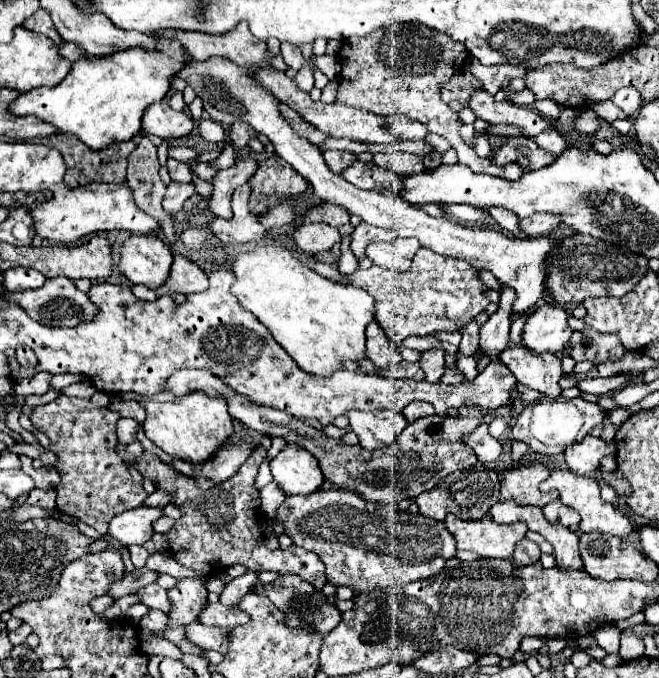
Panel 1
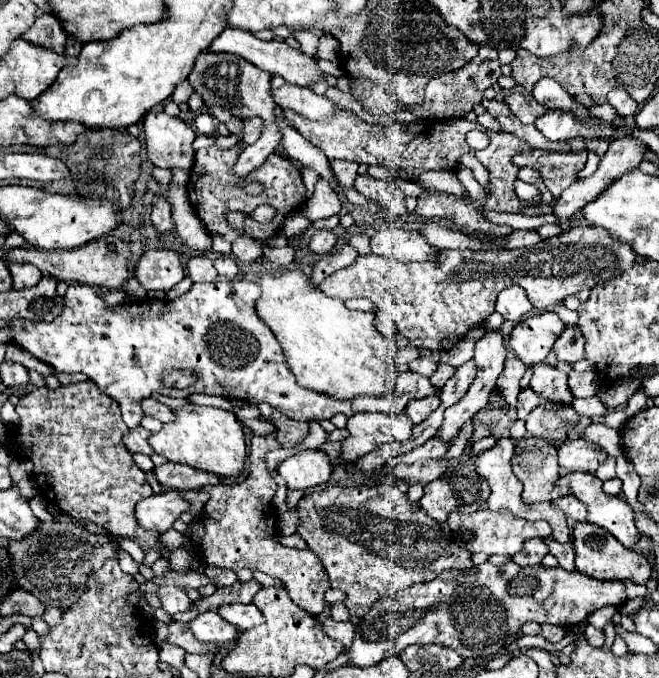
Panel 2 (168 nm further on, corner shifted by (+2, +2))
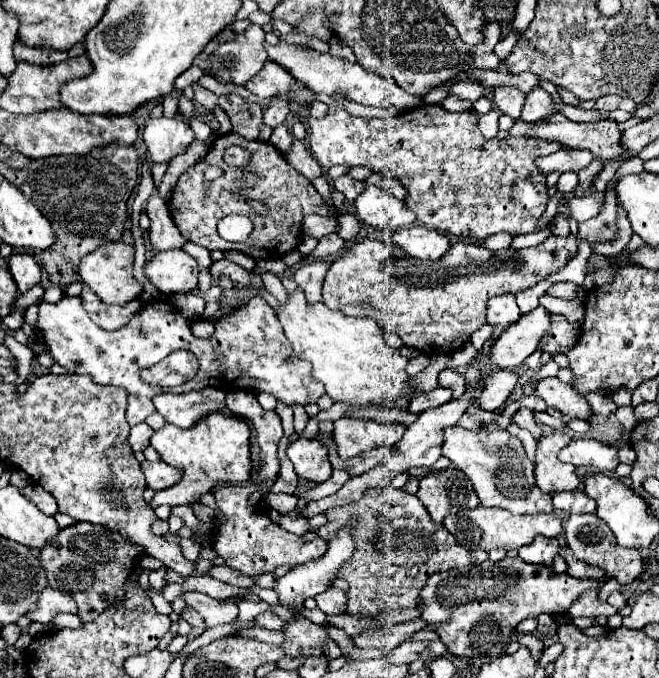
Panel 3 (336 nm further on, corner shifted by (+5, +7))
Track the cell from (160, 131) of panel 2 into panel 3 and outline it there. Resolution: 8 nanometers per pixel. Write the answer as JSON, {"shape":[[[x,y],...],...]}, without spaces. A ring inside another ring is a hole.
{"shape":[[[149,118],[143,140],[153,162],[169,162],[189,148],[195,140],[195,132],[181,118]]]}

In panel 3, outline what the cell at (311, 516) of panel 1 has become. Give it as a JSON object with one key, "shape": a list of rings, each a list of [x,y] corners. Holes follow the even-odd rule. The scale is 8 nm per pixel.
{"shape":[[[393,486],[371,488],[353,504],[331,508],[327,518],[329,524],[317,530],[319,538],[331,540],[333,532],[349,524],[357,542],[355,554],[337,574],[349,582],[347,614],[351,616],[375,616],[379,610],[419,606],[419,592],[431,574],[449,572],[469,564],[481,564],[489,559],[487,551],[461,548],[445,526],[433,524],[429,512],[417,496]]]}

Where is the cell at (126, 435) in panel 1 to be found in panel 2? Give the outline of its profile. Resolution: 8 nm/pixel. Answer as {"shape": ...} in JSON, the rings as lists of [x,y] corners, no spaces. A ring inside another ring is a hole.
{"shape":[[[138,425],[136,429],[130,429],[122,441],[128,451],[140,451],[140,453],[152,455],[152,447],[148,445],[148,435],[150,435],[150,431],[146,431],[144,427]]]}

